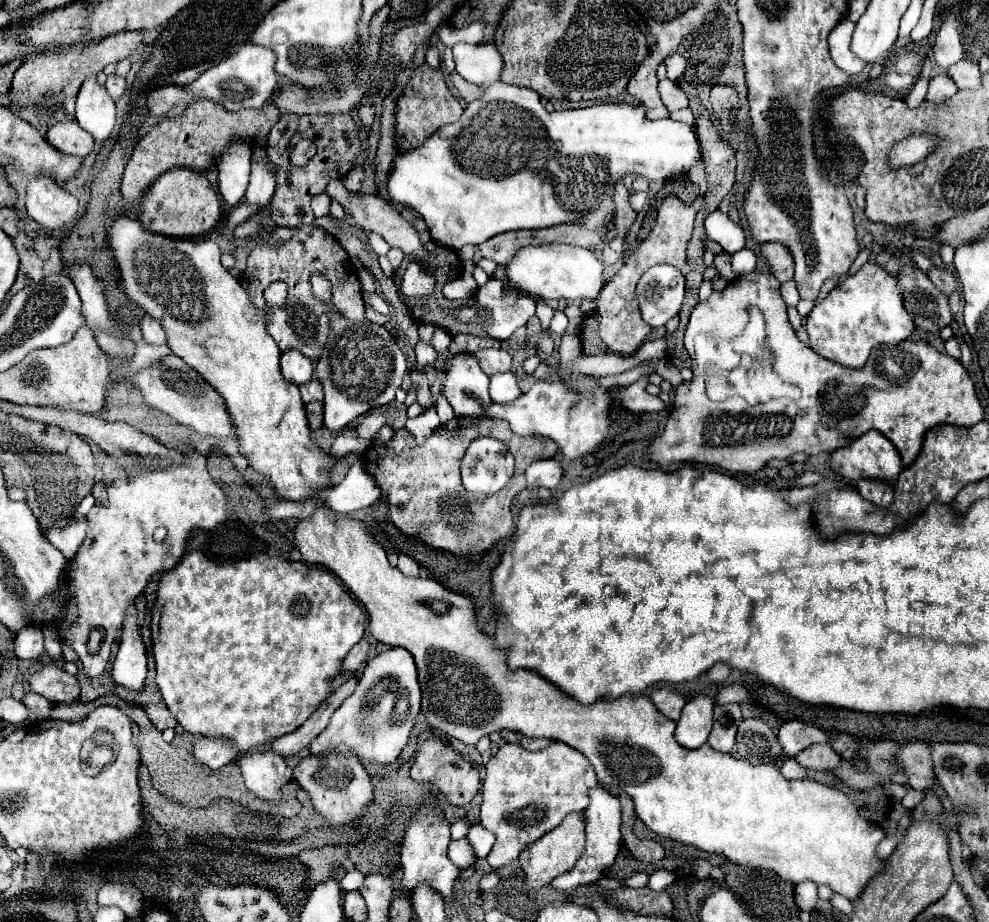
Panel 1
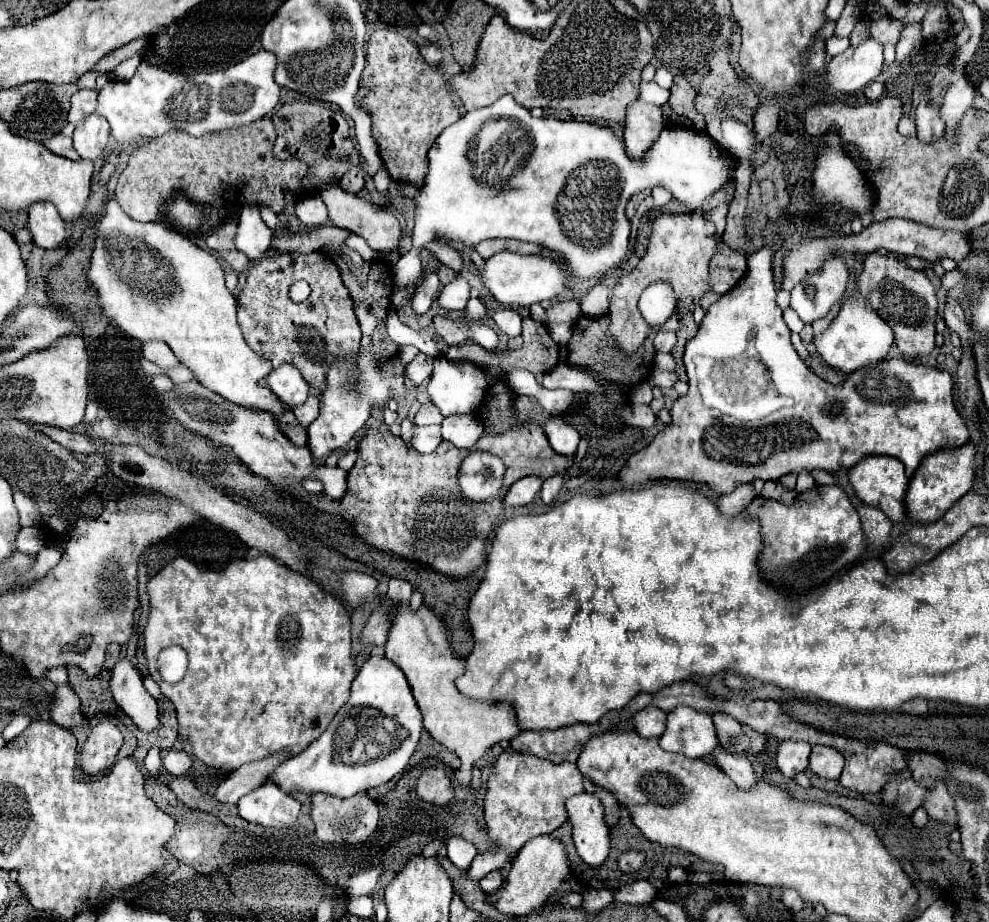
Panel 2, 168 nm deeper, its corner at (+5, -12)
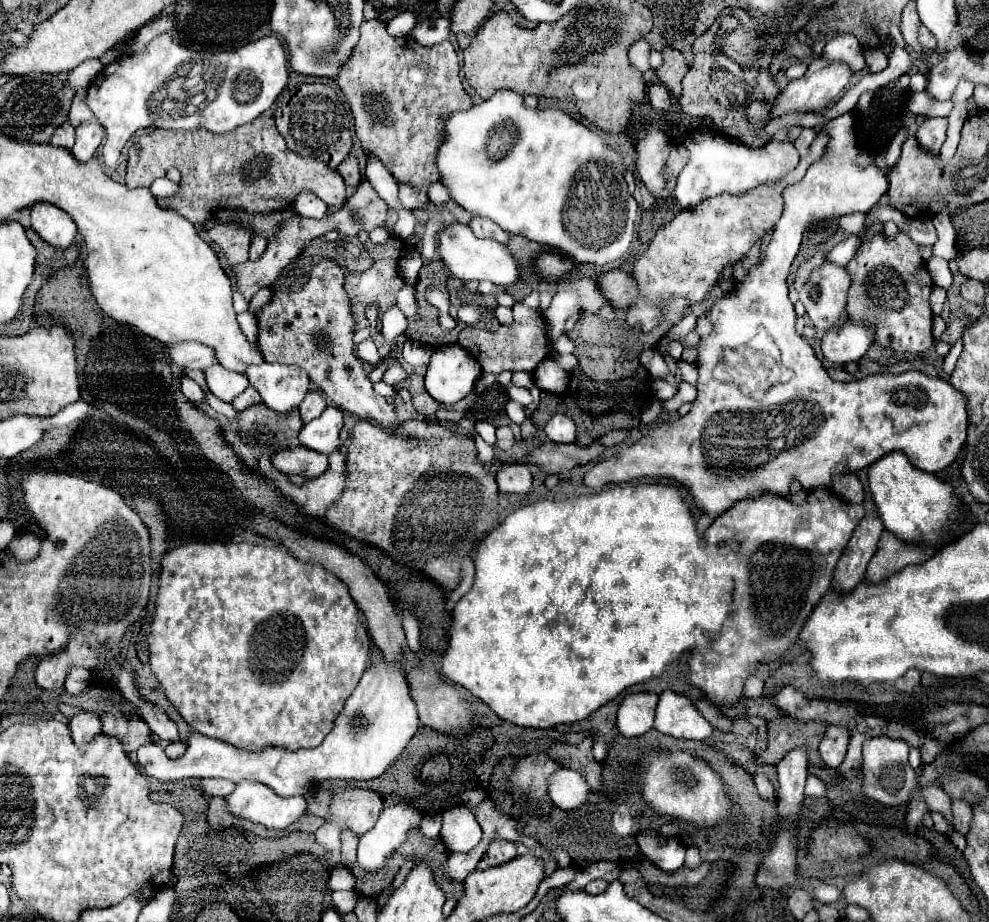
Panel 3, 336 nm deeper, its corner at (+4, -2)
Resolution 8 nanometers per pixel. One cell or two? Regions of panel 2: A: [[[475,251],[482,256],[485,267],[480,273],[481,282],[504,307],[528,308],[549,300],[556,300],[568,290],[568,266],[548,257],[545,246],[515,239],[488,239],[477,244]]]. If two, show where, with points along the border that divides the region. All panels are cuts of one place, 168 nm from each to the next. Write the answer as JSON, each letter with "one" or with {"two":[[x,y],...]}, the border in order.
{"A":{"two":[[544,253],[521,253],[506,249],[491,255],[485,261]]}}

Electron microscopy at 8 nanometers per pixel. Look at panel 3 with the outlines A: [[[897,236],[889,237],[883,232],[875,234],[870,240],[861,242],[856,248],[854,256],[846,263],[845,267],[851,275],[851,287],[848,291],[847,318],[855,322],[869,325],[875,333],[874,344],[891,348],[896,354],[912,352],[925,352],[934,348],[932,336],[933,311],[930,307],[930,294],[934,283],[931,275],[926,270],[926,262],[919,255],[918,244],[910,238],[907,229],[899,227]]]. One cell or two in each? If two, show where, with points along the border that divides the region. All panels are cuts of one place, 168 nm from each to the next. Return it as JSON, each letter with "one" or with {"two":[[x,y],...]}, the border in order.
{"A":"one"}

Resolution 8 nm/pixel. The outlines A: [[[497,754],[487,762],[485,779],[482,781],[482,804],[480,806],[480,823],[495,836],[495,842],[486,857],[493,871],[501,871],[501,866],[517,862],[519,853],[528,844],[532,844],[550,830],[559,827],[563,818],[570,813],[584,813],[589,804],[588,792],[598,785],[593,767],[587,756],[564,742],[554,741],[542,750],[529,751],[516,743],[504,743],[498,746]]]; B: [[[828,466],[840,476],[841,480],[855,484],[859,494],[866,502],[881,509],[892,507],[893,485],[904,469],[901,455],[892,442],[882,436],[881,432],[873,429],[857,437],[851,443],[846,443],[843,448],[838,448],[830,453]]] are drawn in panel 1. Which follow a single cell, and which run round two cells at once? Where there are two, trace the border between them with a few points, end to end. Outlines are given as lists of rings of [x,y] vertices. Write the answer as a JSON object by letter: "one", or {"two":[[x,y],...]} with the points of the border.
{"A":"one","B":{"two":[[854,483],[858,479],[869,478],[881,479],[892,485]]}}

